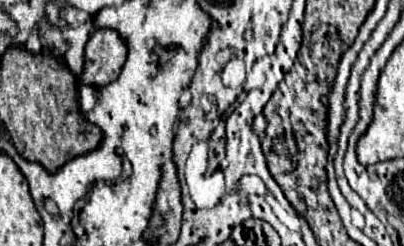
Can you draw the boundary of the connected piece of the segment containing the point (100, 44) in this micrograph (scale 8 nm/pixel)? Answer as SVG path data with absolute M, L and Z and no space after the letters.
M97 29L85 45L85 65L77 77L77 85L109 85L119 77L125 57L127 47L119 33L113 29Z

